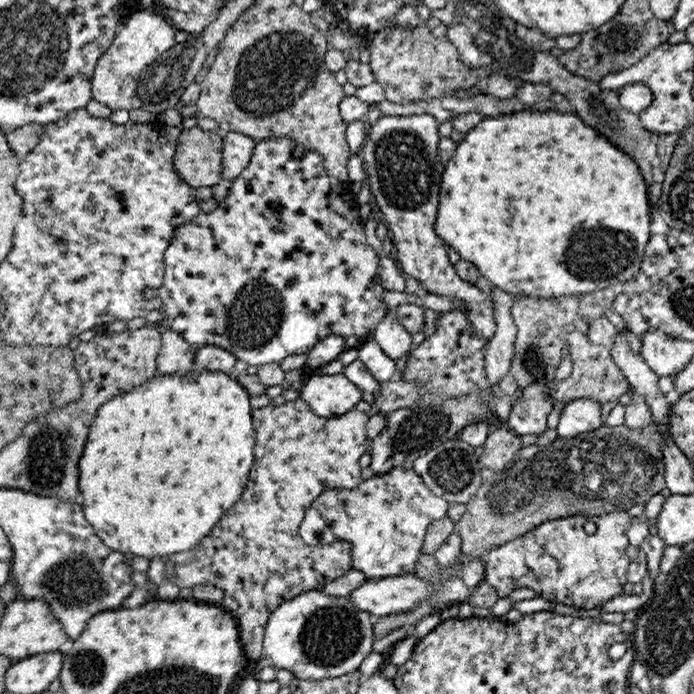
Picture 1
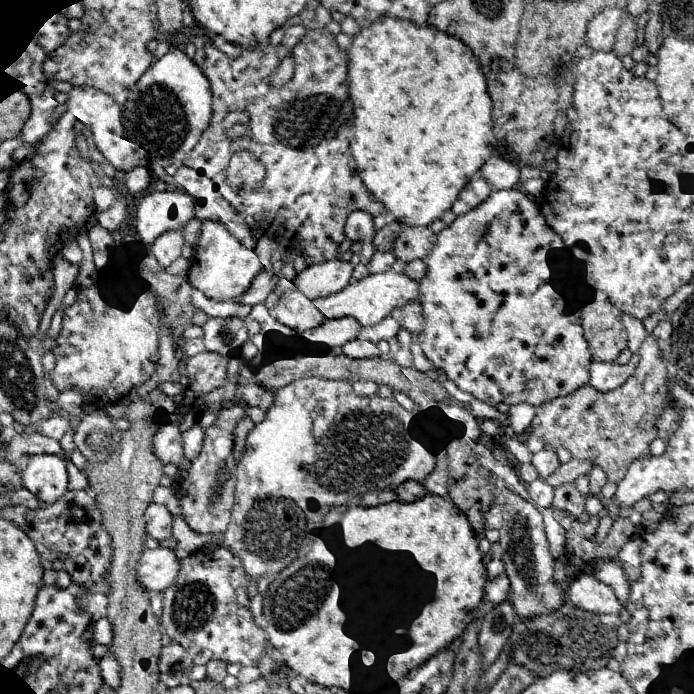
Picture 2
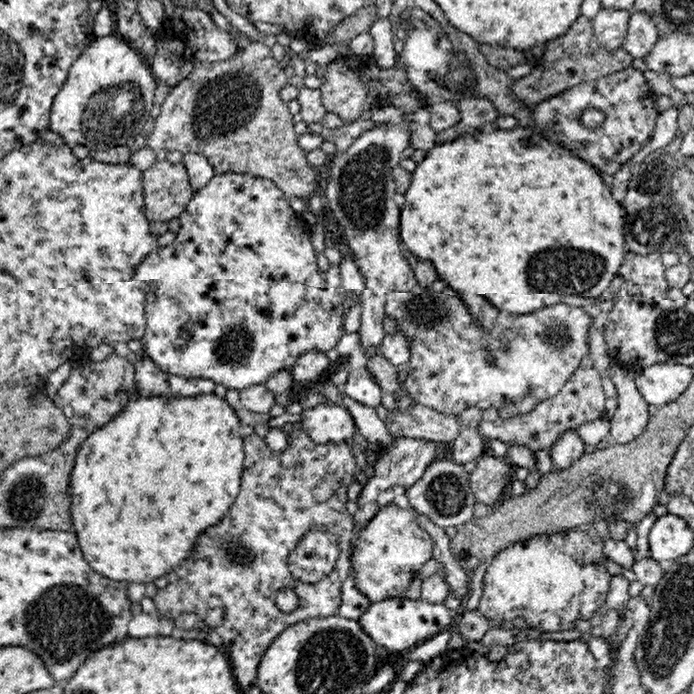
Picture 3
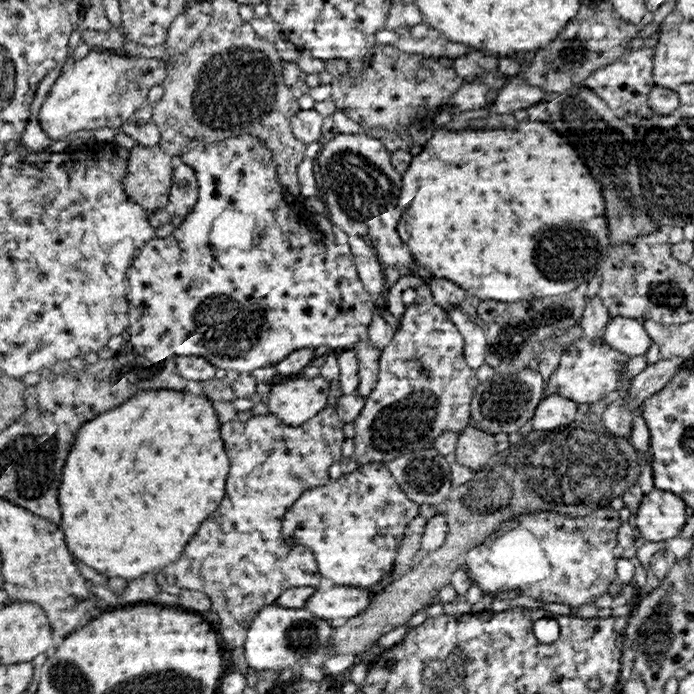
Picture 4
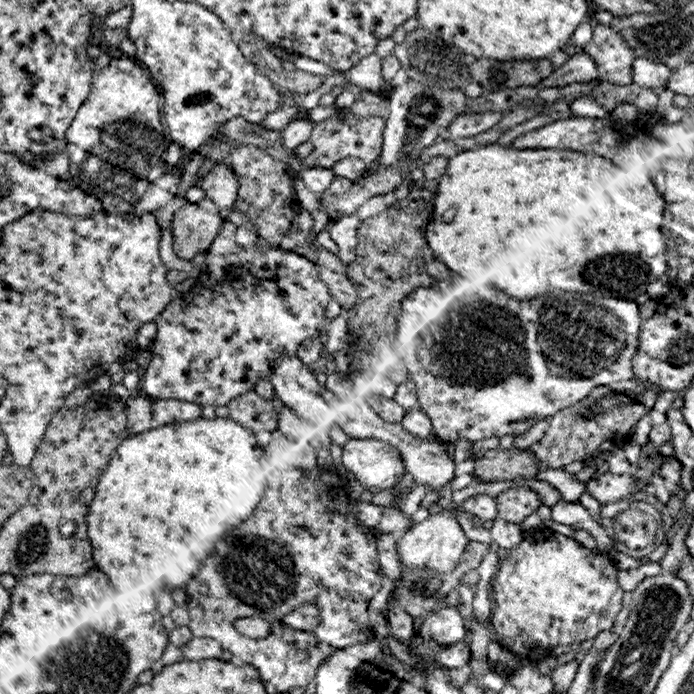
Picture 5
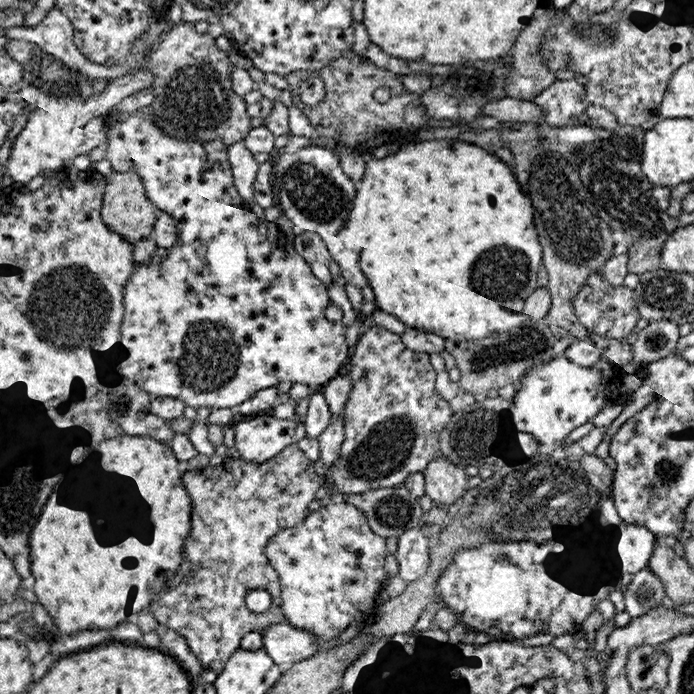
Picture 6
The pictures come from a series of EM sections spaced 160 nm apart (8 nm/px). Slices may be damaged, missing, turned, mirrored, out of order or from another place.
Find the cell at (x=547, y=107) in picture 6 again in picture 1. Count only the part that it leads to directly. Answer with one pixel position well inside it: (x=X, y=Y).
(x=669, y=72)

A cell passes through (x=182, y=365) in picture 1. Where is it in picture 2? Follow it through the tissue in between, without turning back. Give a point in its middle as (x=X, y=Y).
(x=500, y=174)

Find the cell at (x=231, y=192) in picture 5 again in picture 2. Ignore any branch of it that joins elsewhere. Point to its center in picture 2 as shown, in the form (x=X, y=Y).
(x=604, y=377)

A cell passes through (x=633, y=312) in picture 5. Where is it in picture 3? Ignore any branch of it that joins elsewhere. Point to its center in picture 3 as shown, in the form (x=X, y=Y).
(x=454, y=365)

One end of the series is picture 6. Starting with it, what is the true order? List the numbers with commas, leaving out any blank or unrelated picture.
6, 4, 1, 3, 2, 5

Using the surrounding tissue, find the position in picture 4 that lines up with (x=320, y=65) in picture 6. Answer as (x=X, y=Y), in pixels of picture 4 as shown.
(x=361, y=55)

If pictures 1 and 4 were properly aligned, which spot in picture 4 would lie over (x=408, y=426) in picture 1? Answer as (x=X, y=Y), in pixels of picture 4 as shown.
(x=389, y=429)

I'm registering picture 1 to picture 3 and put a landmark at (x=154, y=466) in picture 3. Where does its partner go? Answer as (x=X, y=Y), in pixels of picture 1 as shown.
(x=172, y=432)

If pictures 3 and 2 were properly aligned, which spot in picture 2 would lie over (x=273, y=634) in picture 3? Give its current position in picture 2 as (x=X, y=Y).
(x=222, y=90)

